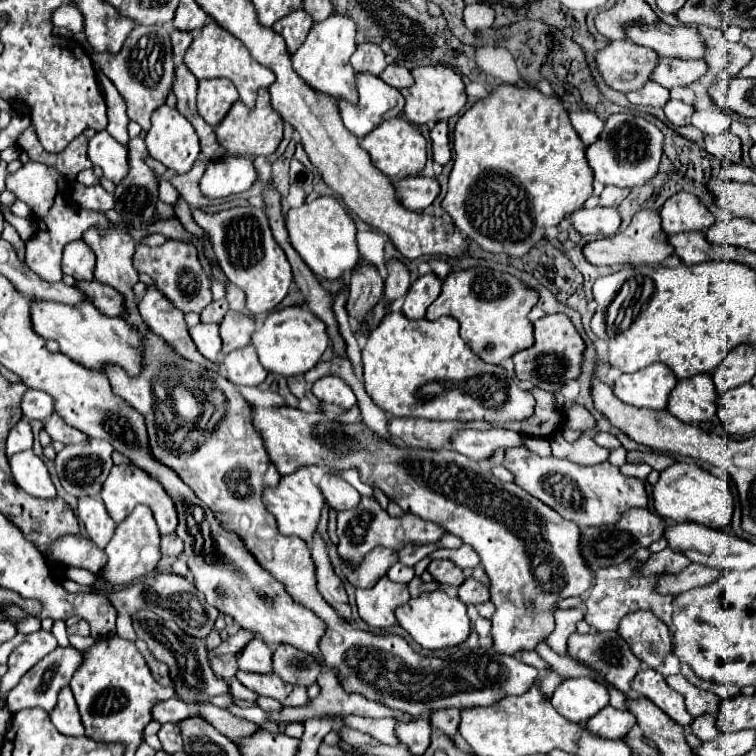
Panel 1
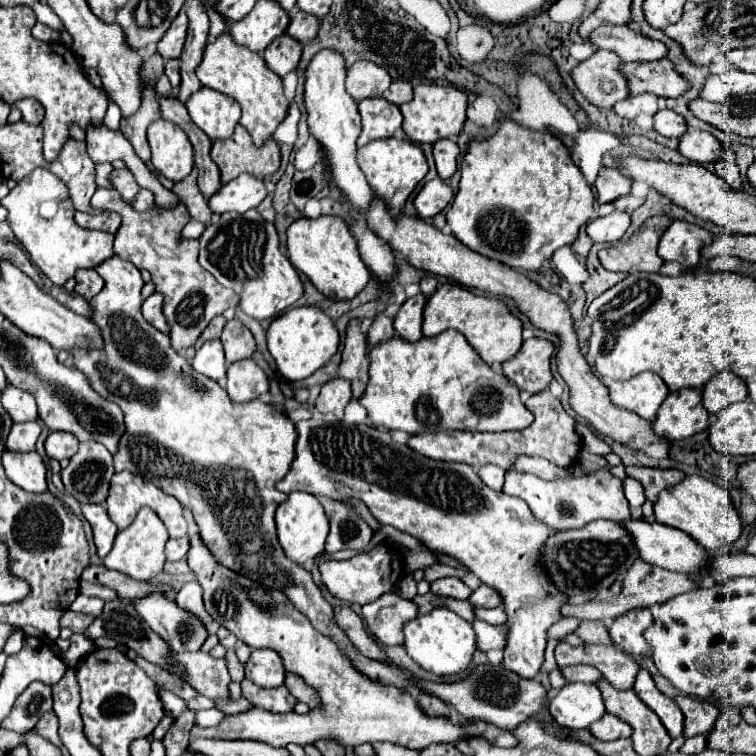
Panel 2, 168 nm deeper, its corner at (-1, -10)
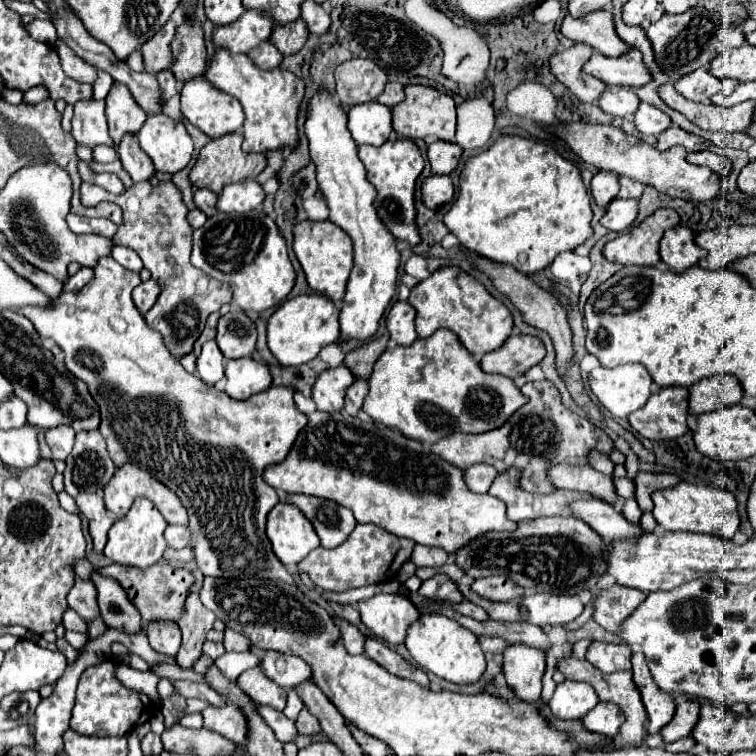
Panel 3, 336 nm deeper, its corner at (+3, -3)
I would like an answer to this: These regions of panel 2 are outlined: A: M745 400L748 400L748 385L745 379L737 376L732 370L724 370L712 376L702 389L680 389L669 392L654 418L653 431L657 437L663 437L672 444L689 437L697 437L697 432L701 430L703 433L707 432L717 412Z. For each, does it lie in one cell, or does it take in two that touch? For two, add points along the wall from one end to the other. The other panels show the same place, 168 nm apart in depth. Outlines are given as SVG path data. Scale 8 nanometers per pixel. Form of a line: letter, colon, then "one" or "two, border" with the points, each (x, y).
A: two, border (702, 389), (702, 405), (713, 416)

